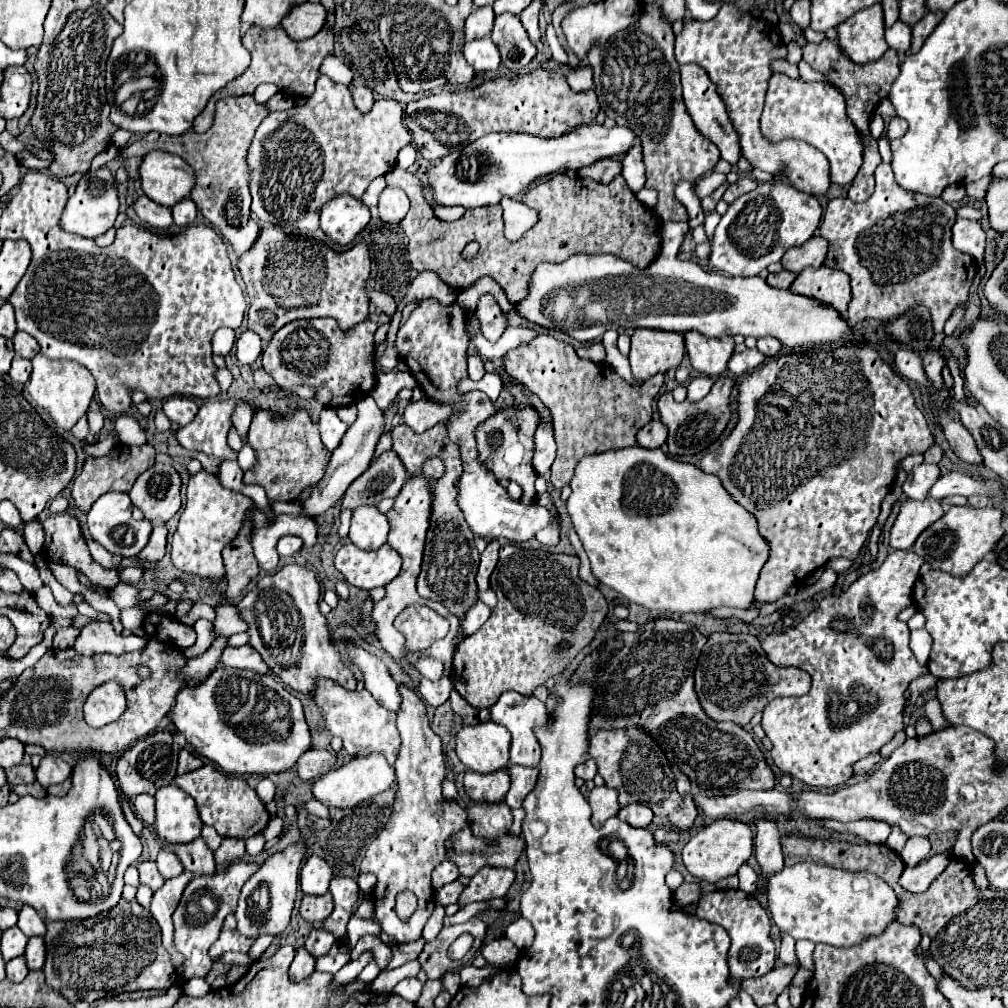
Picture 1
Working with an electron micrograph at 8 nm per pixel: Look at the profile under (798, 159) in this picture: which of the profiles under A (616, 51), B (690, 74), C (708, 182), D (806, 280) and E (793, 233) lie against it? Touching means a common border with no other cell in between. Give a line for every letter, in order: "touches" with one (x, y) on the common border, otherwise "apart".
A: touches (674, 52)
B: touches (721, 99)
C: apart
D: apart
E: touches (799, 189)

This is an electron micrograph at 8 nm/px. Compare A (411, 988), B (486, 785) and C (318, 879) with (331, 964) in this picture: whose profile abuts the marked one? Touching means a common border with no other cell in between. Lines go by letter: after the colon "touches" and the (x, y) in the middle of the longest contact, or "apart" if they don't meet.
A: apart
B: apart
C: apart

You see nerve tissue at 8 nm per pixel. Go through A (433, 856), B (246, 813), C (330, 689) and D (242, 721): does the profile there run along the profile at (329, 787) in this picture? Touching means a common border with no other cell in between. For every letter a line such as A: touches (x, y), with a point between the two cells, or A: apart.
A: touches (395, 773)
B: apart
C: touches (375, 752)
D: touches (326, 773)

